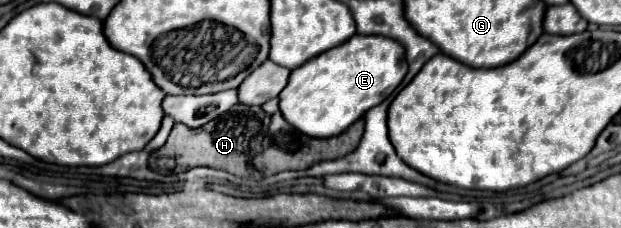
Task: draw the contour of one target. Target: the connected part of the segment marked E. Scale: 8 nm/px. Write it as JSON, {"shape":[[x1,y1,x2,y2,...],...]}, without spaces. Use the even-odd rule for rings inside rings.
{"shape":[[354,35,290,73,290,81,280,93,280,113,308,137,334,137,364,117,368,109,380,105,402,83,406,71,406,53,398,41,380,35]]}

